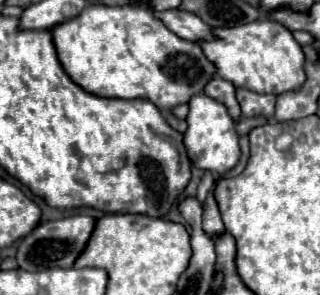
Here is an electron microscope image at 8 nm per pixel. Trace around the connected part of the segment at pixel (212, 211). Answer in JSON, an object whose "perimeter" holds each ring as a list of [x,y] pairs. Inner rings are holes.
{"perimeter":[[[212,194],[208,196],[208,200],[206,200],[206,206],[204,206],[204,230],[212,236],[212,234],[216,234],[216,236],[222,236],[222,234],[226,234],[224,230],[224,224],[222,224],[222,220],[220,220],[220,212],[218,212],[218,206],[216,206],[216,200],[212,198]]]}

